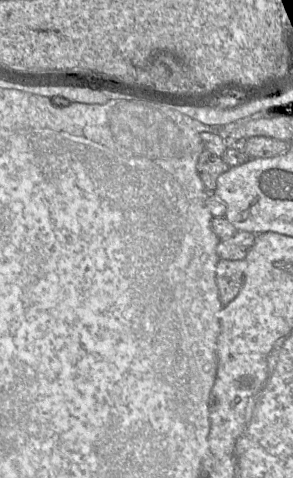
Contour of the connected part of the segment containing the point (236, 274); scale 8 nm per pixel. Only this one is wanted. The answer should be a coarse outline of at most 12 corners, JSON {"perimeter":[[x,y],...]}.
{"perimeter":[[219,261],[216,285],[227,306],[240,291],[245,261]]}

